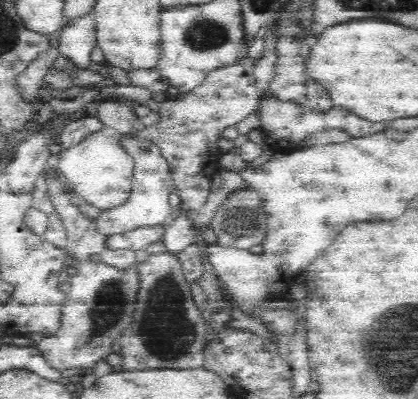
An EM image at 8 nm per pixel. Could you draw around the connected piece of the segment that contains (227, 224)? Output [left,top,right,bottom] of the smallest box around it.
[209,187,267,251]

